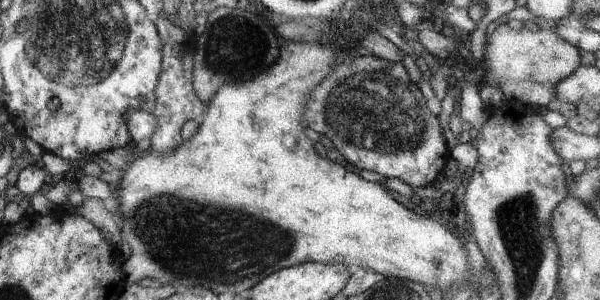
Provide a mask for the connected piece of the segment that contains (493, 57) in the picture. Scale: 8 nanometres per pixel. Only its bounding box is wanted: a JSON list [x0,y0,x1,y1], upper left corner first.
[480,21,582,86]

